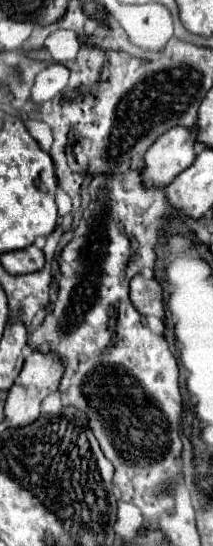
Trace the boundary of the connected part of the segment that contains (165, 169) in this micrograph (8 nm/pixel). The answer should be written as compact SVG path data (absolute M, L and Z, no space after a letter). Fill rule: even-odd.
M172 127L162 133L146 153L144 179L146 187L164 187L178 173L188 169L196 159L196 131L188 127Z

